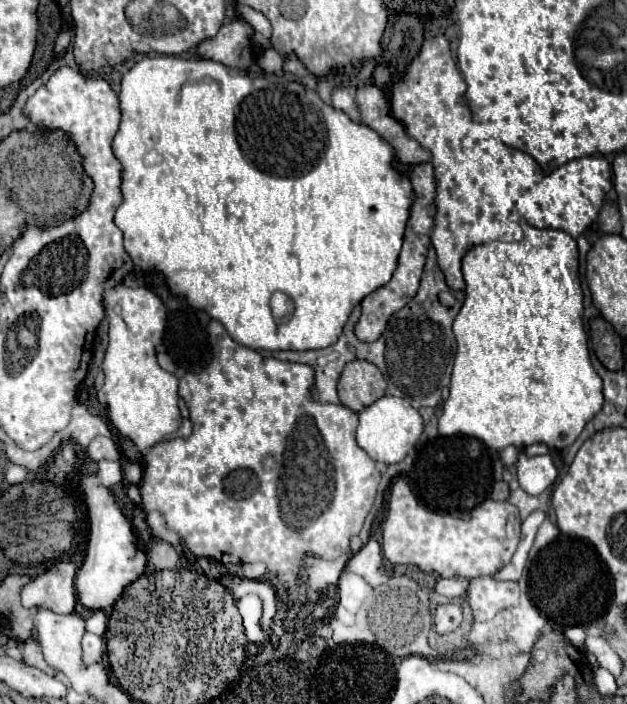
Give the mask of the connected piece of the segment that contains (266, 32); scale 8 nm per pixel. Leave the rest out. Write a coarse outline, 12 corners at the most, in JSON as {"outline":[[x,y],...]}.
{"outline":[[238,5],[238,13],[270,39],[270,21],[256,9]]}

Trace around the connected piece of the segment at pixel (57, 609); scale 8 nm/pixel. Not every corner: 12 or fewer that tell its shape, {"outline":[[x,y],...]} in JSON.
{"outline":[[60,561],[22,589],[24,607],[76,609],[78,565]]}

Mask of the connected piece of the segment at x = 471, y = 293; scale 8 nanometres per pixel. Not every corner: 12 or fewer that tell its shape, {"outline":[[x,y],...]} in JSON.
{"outline":[[576,241],[470,247],[440,435],[572,445],[604,403]]}

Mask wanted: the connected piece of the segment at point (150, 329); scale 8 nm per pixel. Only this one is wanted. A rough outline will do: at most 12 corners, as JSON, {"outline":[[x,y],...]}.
{"outline":[[104,293],[98,401],[146,453],[182,423],[178,377],[156,361],[166,305]]}

